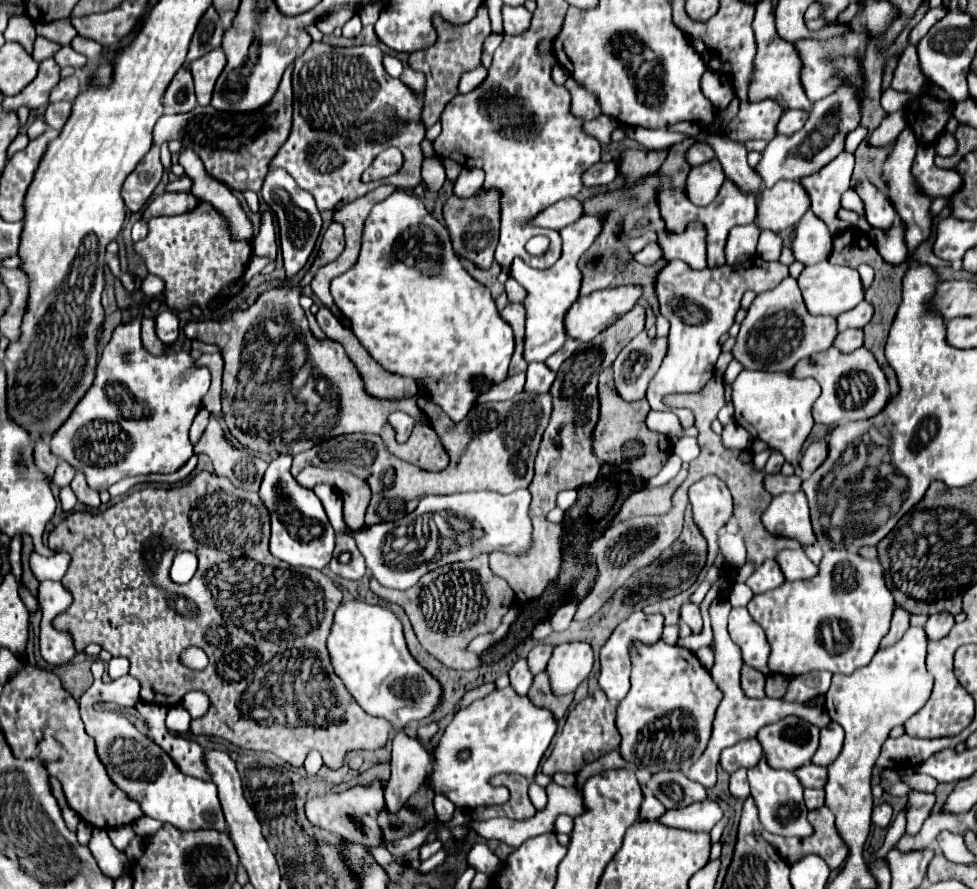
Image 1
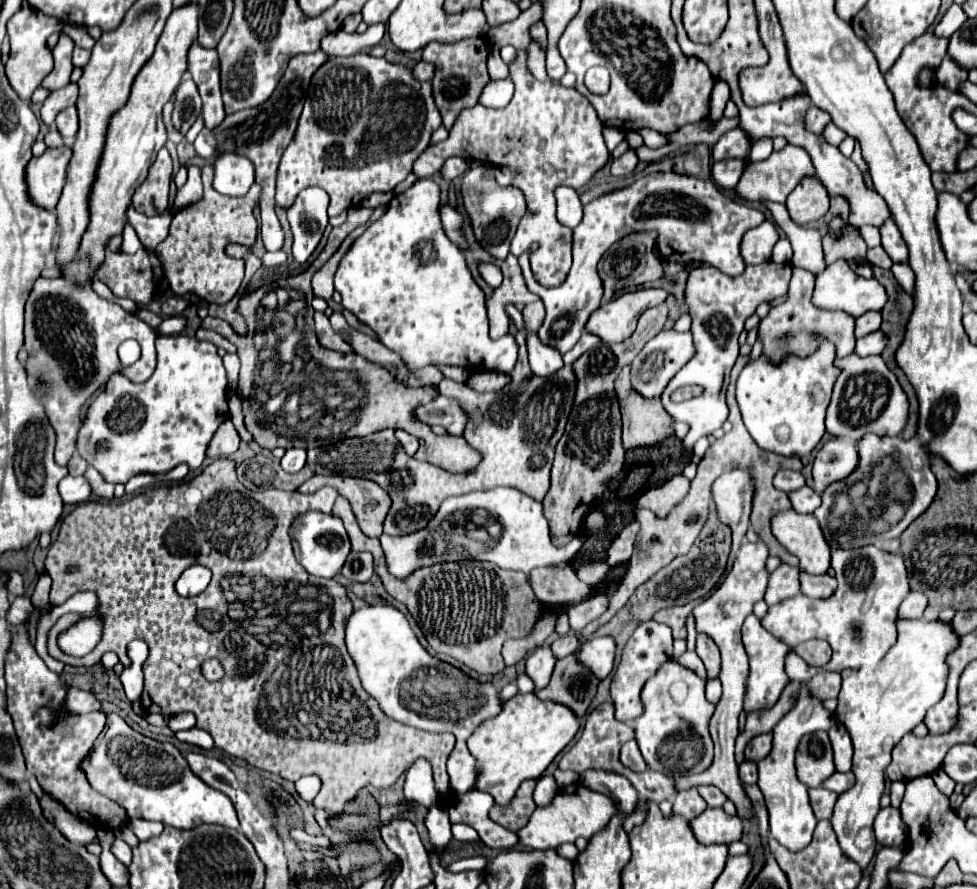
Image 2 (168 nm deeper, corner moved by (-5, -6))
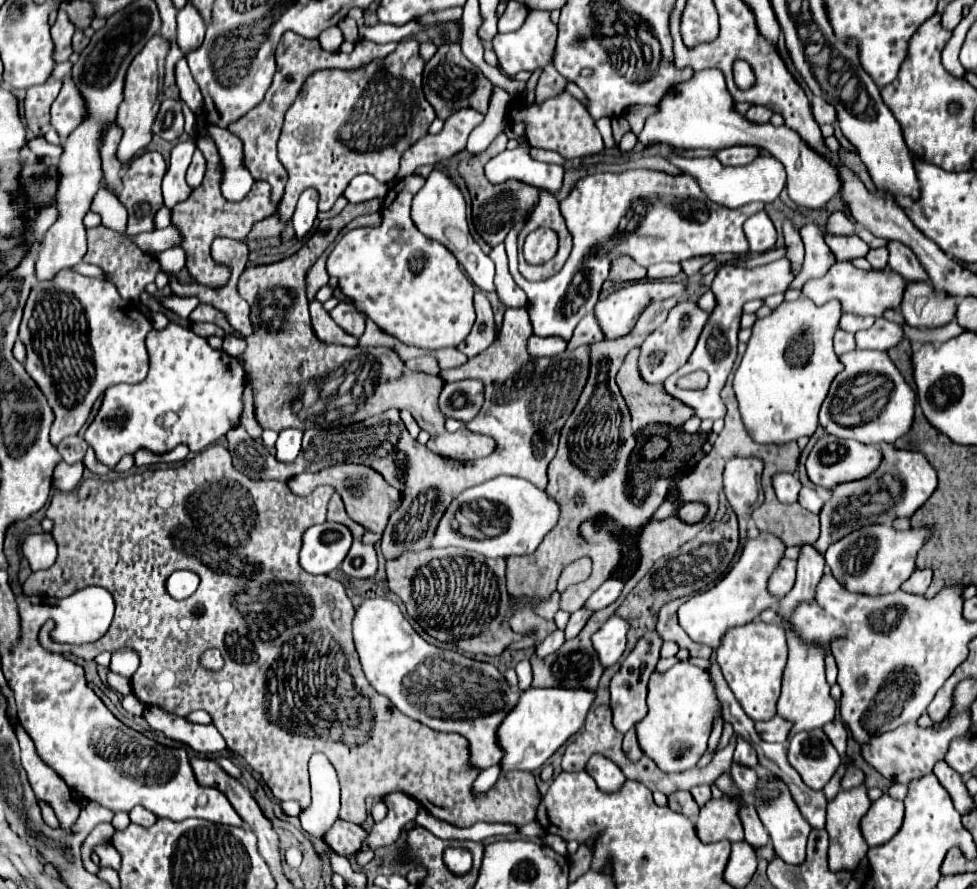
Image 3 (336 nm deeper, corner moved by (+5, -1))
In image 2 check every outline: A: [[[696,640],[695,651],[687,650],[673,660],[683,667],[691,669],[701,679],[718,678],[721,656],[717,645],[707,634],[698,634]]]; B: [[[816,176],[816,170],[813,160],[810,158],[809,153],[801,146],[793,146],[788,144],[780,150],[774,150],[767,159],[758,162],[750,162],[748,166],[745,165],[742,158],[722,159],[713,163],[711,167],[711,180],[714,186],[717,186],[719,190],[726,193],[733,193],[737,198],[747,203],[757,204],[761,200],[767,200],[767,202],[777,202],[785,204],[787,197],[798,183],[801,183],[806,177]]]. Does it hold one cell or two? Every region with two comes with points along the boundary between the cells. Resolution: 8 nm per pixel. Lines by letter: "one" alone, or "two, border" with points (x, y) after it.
A: two, border (695, 650), (704, 664), (707, 677)
B: two, border (746, 166), (734, 186), (733, 192)

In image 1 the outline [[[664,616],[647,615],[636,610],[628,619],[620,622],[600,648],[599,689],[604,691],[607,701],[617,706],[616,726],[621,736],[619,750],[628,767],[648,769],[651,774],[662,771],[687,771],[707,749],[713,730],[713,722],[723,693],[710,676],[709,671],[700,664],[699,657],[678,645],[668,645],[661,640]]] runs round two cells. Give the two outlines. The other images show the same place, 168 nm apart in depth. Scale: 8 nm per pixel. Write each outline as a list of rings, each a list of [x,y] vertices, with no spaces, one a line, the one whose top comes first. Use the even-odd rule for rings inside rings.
[[[636,610],[630,614],[628,619],[620,622],[608,638],[608,642],[600,648],[600,670],[598,673],[599,689],[604,691],[607,701],[614,706],[620,704],[628,695],[631,687],[631,646],[633,644],[655,645],[661,640],[664,628],[664,616],[661,614],[647,615],[642,610]]]
[[[660,640],[655,645],[631,646],[631,687],[628,695],[617,705],[616,726],[621,736],[619,750],[628,767],[648,769],[651,774],[662,771],[687,771],[707,749],[713,730],[713,722],[723,693],[700,664],[699,657],[678,645],[668,645]]]

